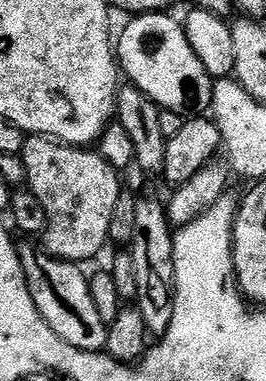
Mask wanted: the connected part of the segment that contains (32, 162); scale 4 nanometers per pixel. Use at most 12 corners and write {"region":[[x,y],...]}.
{"region":[[27,135],[46,251],[92,259],[124,184],[93,147]]}

